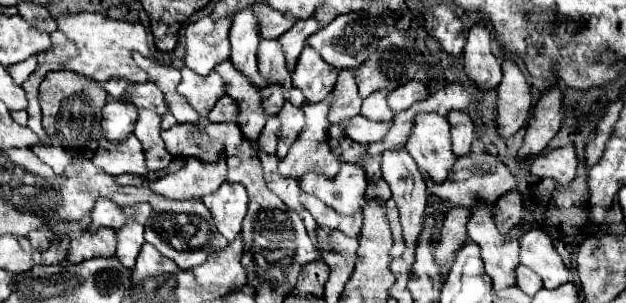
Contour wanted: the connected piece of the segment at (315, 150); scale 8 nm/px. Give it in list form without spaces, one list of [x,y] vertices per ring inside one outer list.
[[[329,100],[319,104],[305,104],[305,128],[301,130],[299,138],[291,146],[285,160],[279,162],[279,172],[283,176],[299,178],[307,170],[321,170],[327,176],[335,176],[341,162],[333,156],[327,144],[327,128],[329,128]]]

